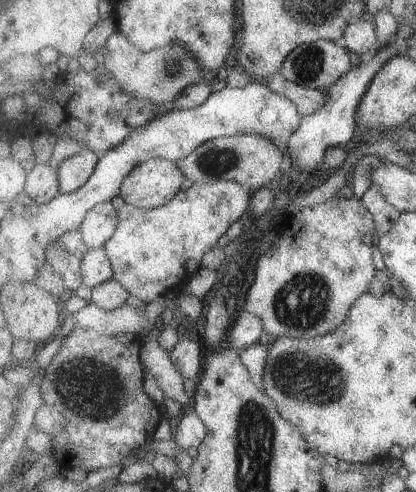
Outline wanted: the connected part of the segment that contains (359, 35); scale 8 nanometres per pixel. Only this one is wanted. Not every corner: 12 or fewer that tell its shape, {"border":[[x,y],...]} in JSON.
{"border":[[372,18],[354,21],[345,31],[346,48],[360,57],[377,45]]}

